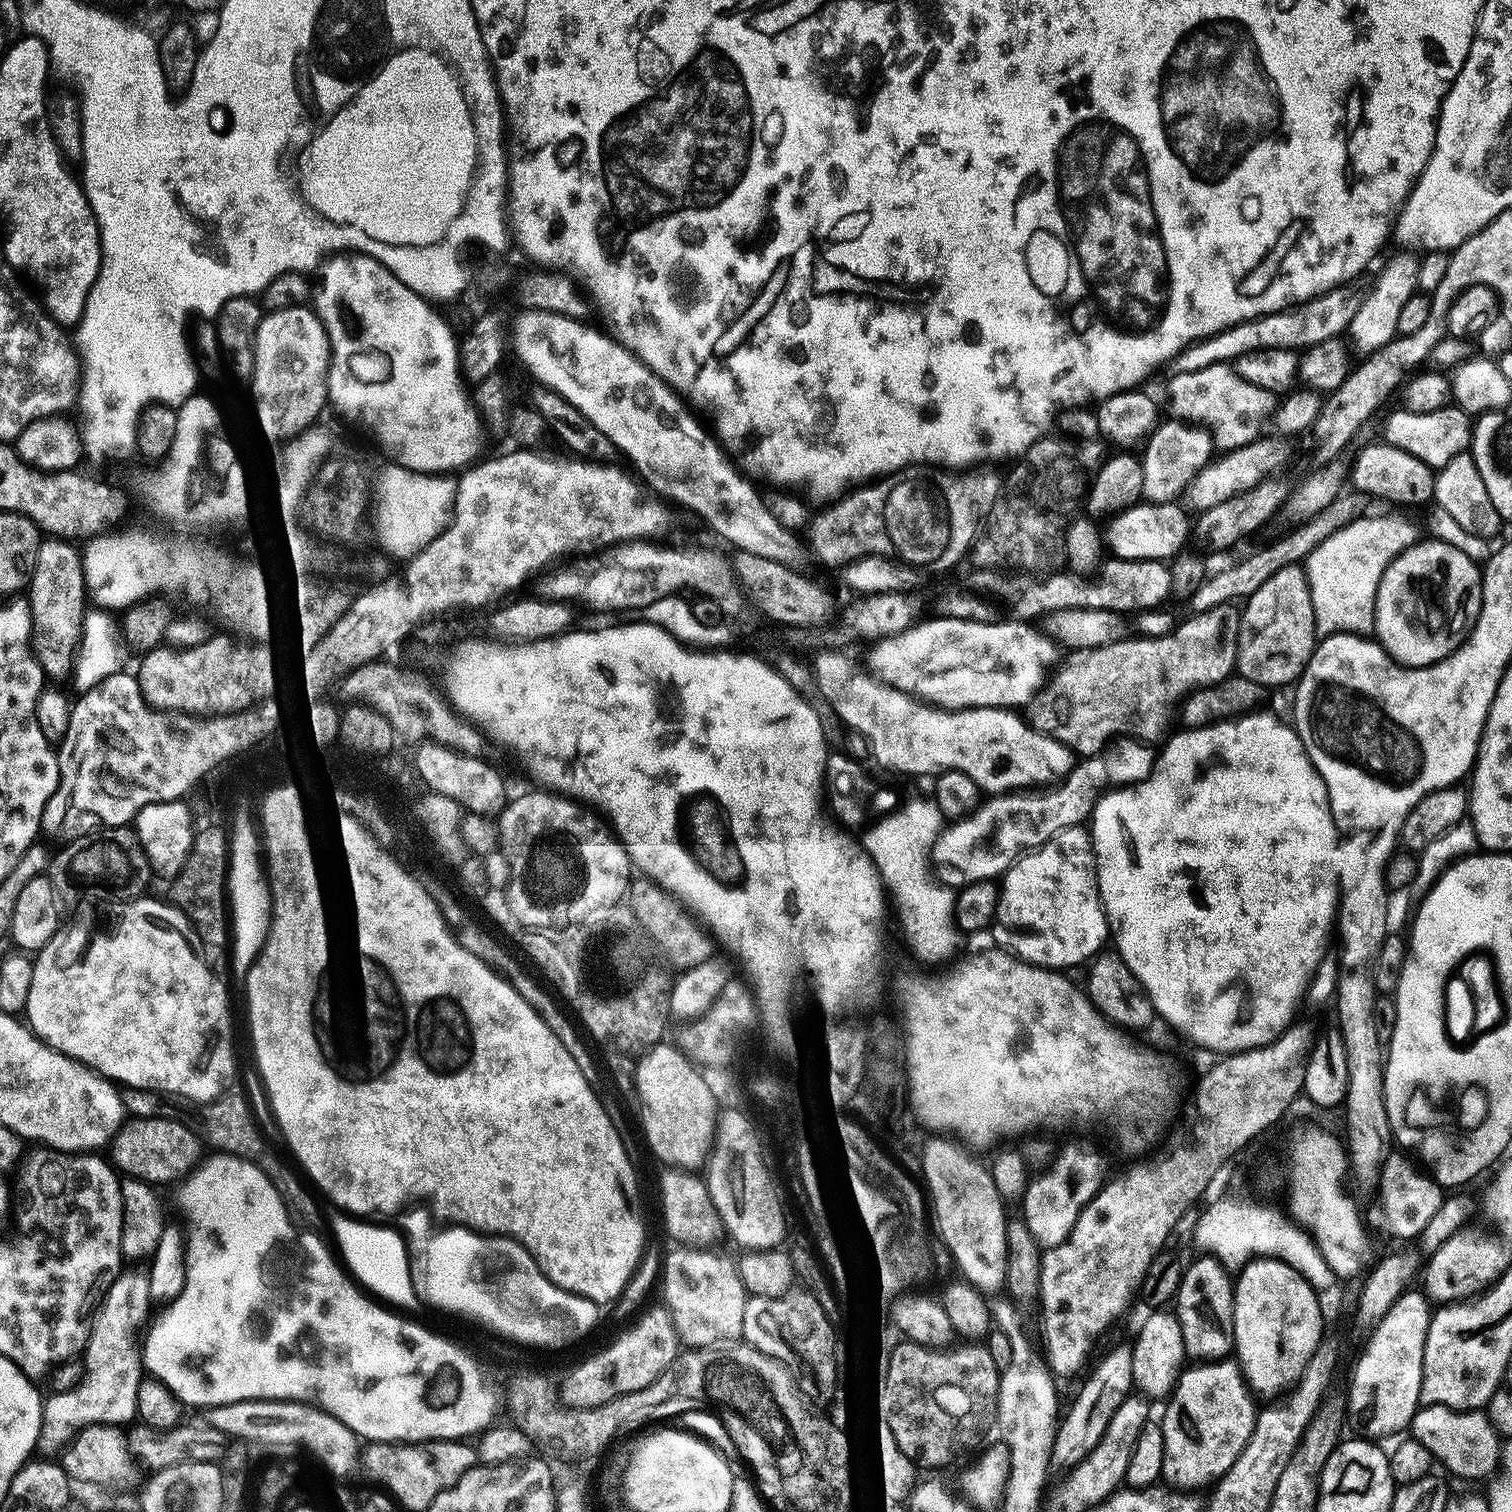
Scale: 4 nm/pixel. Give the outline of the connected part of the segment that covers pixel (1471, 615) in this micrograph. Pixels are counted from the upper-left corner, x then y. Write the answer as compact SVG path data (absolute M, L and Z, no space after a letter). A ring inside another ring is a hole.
M1427 539L1409 545L1390 561L1376 591L1375 639L1396 663L1410 668L1427 668L1429 664L1445 660L1463 644L1480 613L1480 599L1484 589L1477 561L1445 540Z

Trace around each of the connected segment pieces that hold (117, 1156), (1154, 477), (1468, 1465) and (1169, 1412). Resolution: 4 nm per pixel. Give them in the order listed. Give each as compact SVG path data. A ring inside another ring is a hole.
M157 1114L125 1119L112 1137L110 1160L121 1173L124 1171L125 1177L146 1180L153 1186L159 1185L159 1180L179 1181L200 1158L201 1141L198 1136L196 1141L195 1134L186 1125L176 1120L163 1120L162 1116Z
M1184 422L1161 423L1156 431L1148 437L1143 449L1142 463L1144 477L1142 478L1143 499L1149 500L1152 506L1175 501L1176 496L1184 492L1188 483L1195 481L1201 468L1207 468L1213 459L1214 445L1207 431L1198 426L1189 426Z
M1441 1404L1421 1406L1412 1419L1410 1436L1430 1450L1433 1461L1441 1460L1456 1476L1476 1480L1479 1476L1491 1477L1497 1471L1502 1440L1483 1411L1458 1412Z
M1204 1362L1196 1366L1200 1368L1189 1367L1181 1375L1174 1395L1167 1401L1168 1409L1164 1412L1164 1420L1162 1419L1164 1430L1162 1476L1173 1489L1196 1490L1192 1488L1204 1488L1207 1484L1215 1485L1220 1477L1228 1473L1230 1466L1234 1466L1234 1462L1240 1457L1246 1442L1252 1436L1252 1431L1256 1429L1258 1408L1252 1405L1253 1397L1241 1369L1235 1363L1232 1363L1233 1365L1224 1363L1228 1362Z

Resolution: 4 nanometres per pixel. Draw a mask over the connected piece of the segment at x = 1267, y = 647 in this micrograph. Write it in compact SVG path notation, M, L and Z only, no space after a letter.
M1300 566L1283 568L1278 570L1258 590L1247 597L1240 613L1240 633L1236 639L1236 666L1235 671L1244 676L1250 682L1264 685L1265 689L1272 690L1279 684L1291 685L1299 681L1304 674L1304 667L1310 662L1312 652L1318 643L1316 631L1316 619L1314 618L1314 606L1312 595L1308 589L1308 577L1305 569Z

